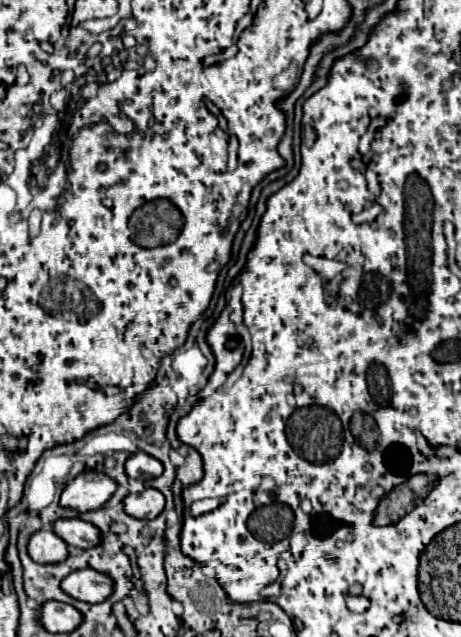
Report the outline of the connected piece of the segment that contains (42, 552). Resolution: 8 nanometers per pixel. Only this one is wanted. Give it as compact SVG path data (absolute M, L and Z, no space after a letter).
M37 531L29 541L29 555L37 563L61 563L69 557L69 545L53 531Z

